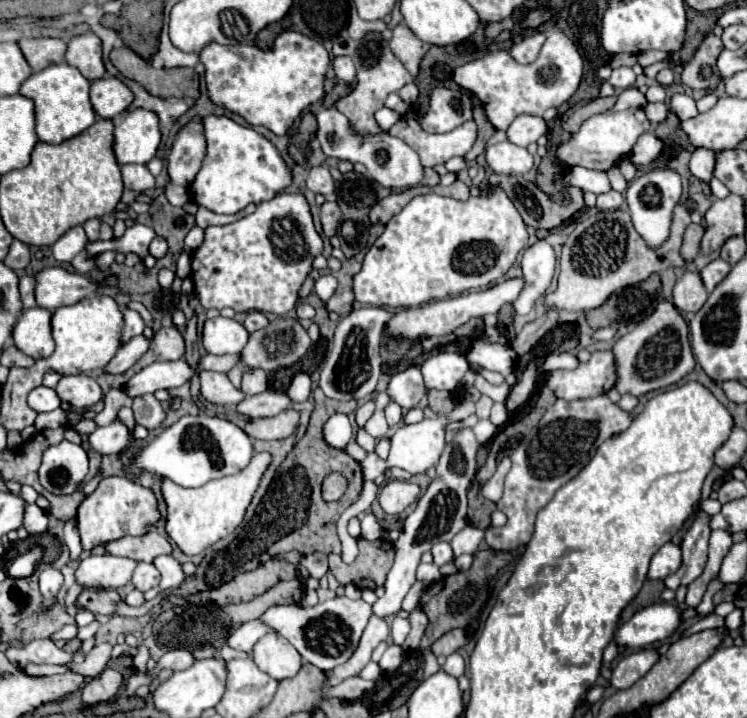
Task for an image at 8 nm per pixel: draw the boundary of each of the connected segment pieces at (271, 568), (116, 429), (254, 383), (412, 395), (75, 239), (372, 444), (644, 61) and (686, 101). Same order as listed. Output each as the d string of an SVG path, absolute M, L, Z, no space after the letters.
M272 558L266 564L260 564L254 572L244 572L242 576L236 576L234 580L222 584L222 588L210 590L210 600L218 606L248 602L280 582L280 568L280 560Z
M120 420L112 422L110 426L96 428L88 436L88 446L90 446L90 450L94 450L100 456L118 454L120 450L124 450L128 446L128 428Z
M250 370L250 372L244 372L242 374L242 392L246 396L254 396L254 394L260 394L268 388L268 374L262 372L262 370Z
M410 366L410 368L402 370L402 372L396 372L392 376L392 380L390 380L388 394L404 410L414 408L420 402L420 398L424 398L424 394L426 394L420 368L418 366Z
M74 226L52 246L52 254L58 262L70 262L78 252L84 250L84 244L86 244L84 228Z
M358 428L356 442L358 442L366 452L374 452L374 448L376 448L376 438L372 438L364 428Z
M646 50L646 52L640 52L638 54L638 64L642 66L642 68L646 68L646 66L650 66L650 64L654 64L654 62L662 62L662 60L666 60L666 52L662 52L662 50Z
M672 94L670 98L670 110L680 118L680 120L688 120L692 116L698 114L696 110L696 102L688 96L688 94Z

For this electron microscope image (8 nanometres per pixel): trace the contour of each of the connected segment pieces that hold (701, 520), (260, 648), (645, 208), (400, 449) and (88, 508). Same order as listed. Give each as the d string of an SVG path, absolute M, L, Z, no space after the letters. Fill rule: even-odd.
M698 510L682 538L682 566L664 580L666 588L676 591L702 574L708 558L710 532L710 516L704 510Z
M276 632L262 636L262 640L254 644L252 658L256 666L268 676L272 676L274 680L292 678L302 666L298 650L286 638L278 636Z
M656 168L630 182L630 186L626 190L626 202L628 202L630 214L632 214L632 222L634 222L634 228L638 230L638 234L646 240L646 244L650 248L660 246L668 238L672 210L678 204L680 194L682 194L680 174L672 168Z
M460 400L454 410L448 414L448 416L436 416L436 418L424 418L422 422L418 424L402 424L394 434L392 434L392 448L390 448L390 456L386 460L388 468L404 468L408 470L410 474L420 474L420 472L426 472L428 468L436 466L438 464L438 458L444 450L444 434L446 434L446 426L450 422L456 422L456 420L464 420L468 418L470 414L474 414L474 404L470 400Z
M108 476L102 478L98 488L82 500L76 518L78 518L82 548L90 550L94 546L106 544L110 540L118 540L122 536L144 534L160 518L160 512L156 508L156 496L150 488L130 482L124 476Z

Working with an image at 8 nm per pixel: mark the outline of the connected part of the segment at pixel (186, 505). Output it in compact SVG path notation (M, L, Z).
M260 452L254 454L250 464L234 474L234 476L224 476L218 480L212 480L200 488L182 488L174 484L172 480L162 478L162 496L166 502L166 534L170 540L186 554L186 556L196 556L220 538L226 538L244 518L244 512L258 488L258 482L264 474L264 470L270 464L270 454Z

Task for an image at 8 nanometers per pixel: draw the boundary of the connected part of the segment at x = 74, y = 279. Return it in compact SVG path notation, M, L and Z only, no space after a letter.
M44 268L32 278L36 282L36 304L50 312L60 308L62 304L76 304L96 290L96 284L92 284L88 278L68 272L64 268Z

